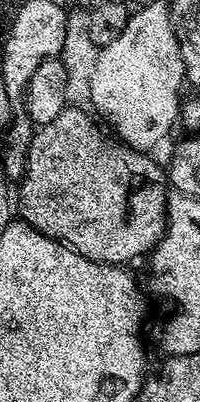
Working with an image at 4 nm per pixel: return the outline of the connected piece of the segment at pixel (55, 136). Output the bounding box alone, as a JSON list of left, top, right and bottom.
[16,105,168,265]

